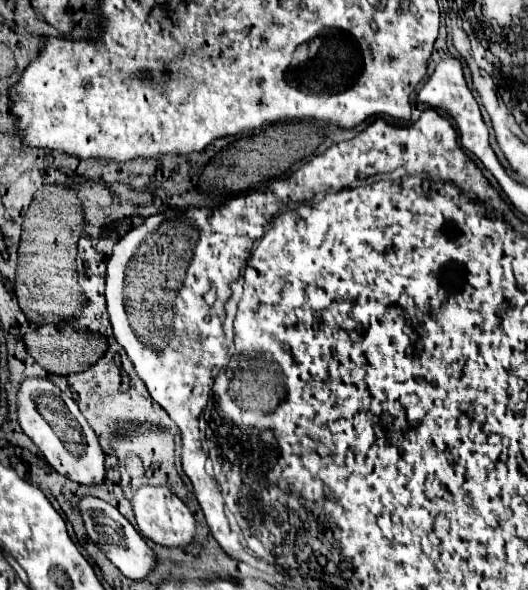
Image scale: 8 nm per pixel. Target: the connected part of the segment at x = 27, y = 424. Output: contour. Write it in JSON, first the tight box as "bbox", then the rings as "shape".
{"bbox":[17,378,105,484],"shape":[[[49,378],[23,380],[17,392],[17,422],[59,474],[79,484],[103,482],[105,454],[97,442],[97,436],[83,418],[75,400],[71,400],[53,380]]]}

